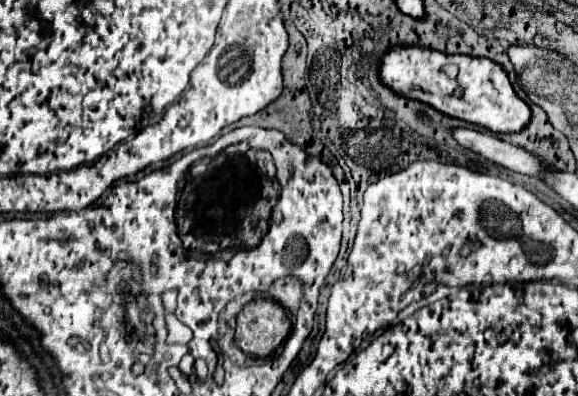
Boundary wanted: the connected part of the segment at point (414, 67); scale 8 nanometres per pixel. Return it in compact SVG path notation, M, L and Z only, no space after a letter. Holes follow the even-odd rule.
M392 48L382 58L382 66L382 82L392 86L400 96L426 102L432 108L464 122L484 126L492 132L516 134L522 132L532 120L530 106L518 98L506 70L488 58L462 54L450 56L430 52L430 48ZM456 90L462 90L460 96L456 96Z

